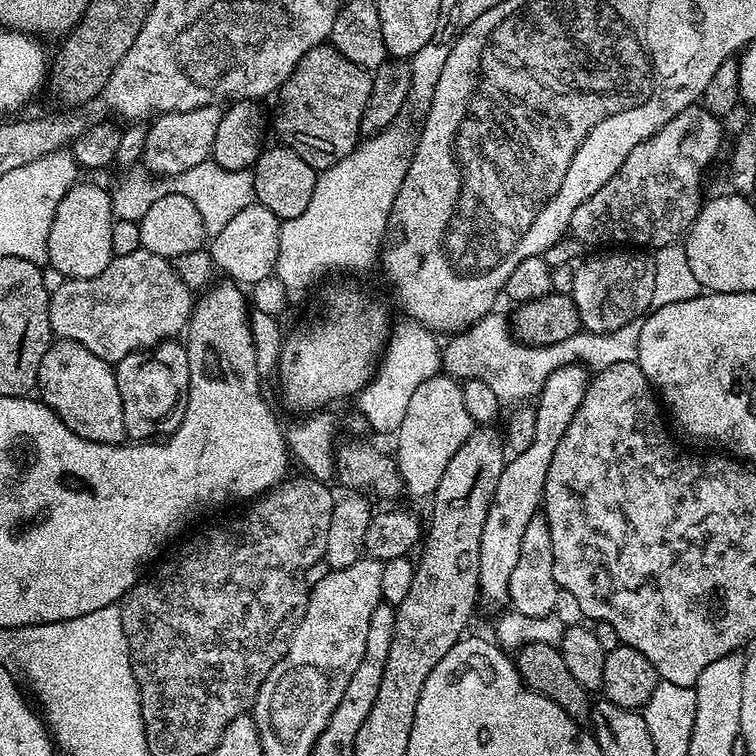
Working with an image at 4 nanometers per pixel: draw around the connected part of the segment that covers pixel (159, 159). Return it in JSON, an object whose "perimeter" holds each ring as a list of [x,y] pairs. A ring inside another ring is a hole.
{"perimeter":[[[207,104],[185,112],[165,112],[157,115],[153,124],[147,125],[148,137],[142,164],[148,172],[160,178],[169,178],[198,166],[213,155],[212,144],[218,131],[221,109]]]}

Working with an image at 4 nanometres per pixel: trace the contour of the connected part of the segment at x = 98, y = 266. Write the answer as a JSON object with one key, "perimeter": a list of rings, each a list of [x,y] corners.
{"perimeter":[[[74,184],[62,202],[59,203],[55,220],[51,223],[50,234],[47,236],[47,254],[50,268],[54,268],[61,277],[73,280],[85,280],[97,277],[109,265],[113,257],[112,224],[114,215],[112,211],[111,193],[94,184]]]}

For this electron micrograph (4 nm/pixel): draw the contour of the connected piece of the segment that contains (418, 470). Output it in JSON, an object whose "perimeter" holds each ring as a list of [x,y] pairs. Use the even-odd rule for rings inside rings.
{"perimeter":[[[447,374],[426,378],[426,382],[422,382],[422,386],[418,386],[418,391],[410,398],[406,418],[402,418],[402,426],[394,433],[394,459],[400,471],[403,491],[412,496],[431,497],[438,482],[442,482],[442,474],[450,458],[458,454],[473,430],[474,422],[470,414],[466,414],[466,402],[462,402],[461,381]]]}

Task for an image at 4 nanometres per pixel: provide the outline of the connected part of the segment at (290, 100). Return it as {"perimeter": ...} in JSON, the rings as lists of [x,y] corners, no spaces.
{"perimeter":[[[331,43],[314,46],[280,87],[280,101],[276,104],[279,143],[294,150],[311,168],[323,170],[334,166],[354,151],[362,139],[360,123],[371,89],[369,69],[354,66]]]}

